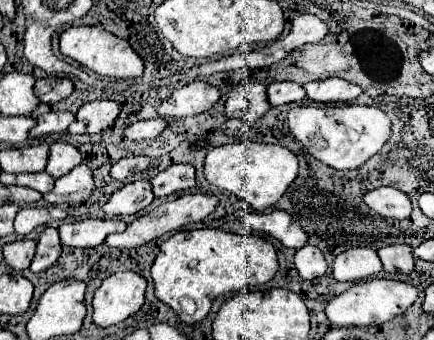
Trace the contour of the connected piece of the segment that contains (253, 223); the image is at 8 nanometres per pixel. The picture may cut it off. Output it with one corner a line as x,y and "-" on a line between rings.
273,210
267,214
251,212
251,214
245,214
241,218
241,222
245,228
249,228
253,232
263,232
263,234
279,240
285,248
297,250
307,244
305,230
287,212
279,212
279,210

